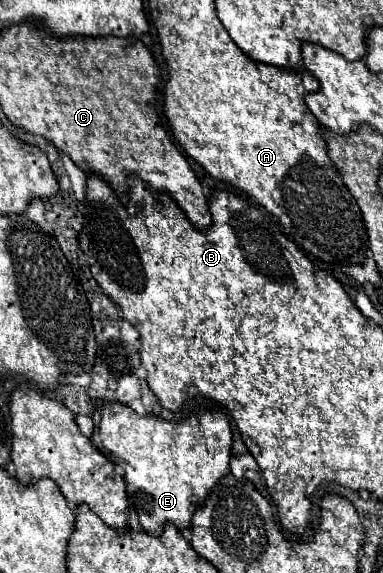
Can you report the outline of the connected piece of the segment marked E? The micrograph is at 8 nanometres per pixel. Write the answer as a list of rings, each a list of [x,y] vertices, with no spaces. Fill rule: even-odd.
[[[105,402],[95,410],[93,422],[95,430],[91,442],[95,446],[99,446],[101,442],[109,458],[121,468],[127,484],[129,502],[135,506],[141,526],[155,536],[161,534],[165,522],[171,522],[177,528],[189,528],[193,512],[207,500],[211,488],[219,482],[219,478],[229,472],[231,428],[227,416],[221,410],[199,408],[183,420],[165,420],[155,414],[139,416],[135,410],[119,402]]]

